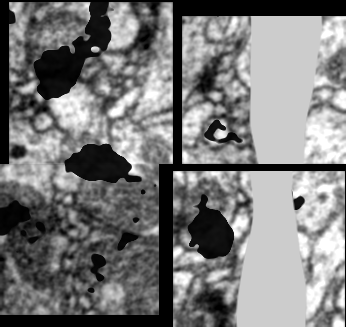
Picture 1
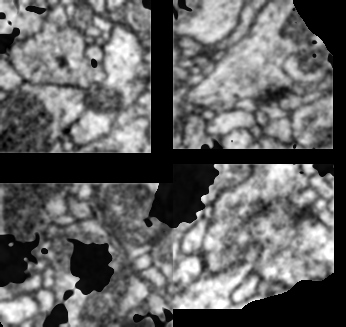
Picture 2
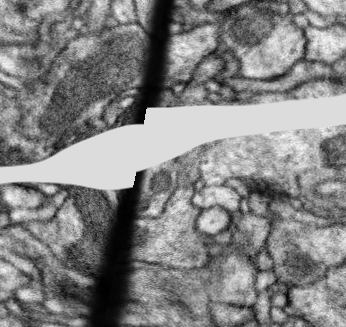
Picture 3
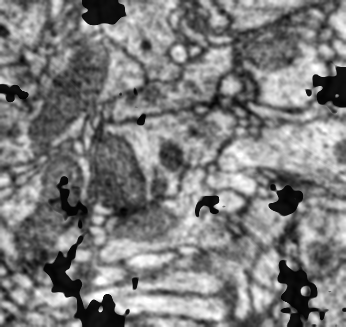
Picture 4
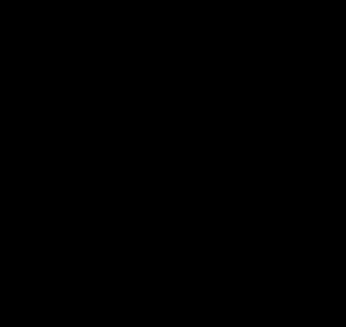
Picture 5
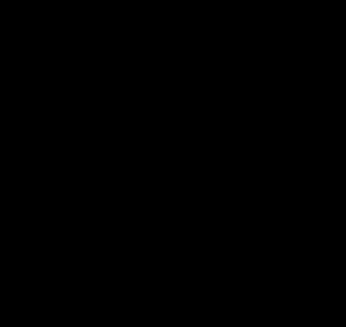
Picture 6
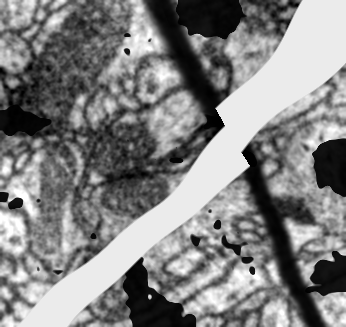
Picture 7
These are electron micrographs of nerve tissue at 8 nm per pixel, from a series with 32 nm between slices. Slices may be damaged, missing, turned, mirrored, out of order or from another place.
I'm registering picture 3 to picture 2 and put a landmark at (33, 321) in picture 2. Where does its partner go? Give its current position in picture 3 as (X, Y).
(25, 215)

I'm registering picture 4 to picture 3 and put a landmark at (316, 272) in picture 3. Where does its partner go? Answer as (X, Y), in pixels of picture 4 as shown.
(336, 263)

